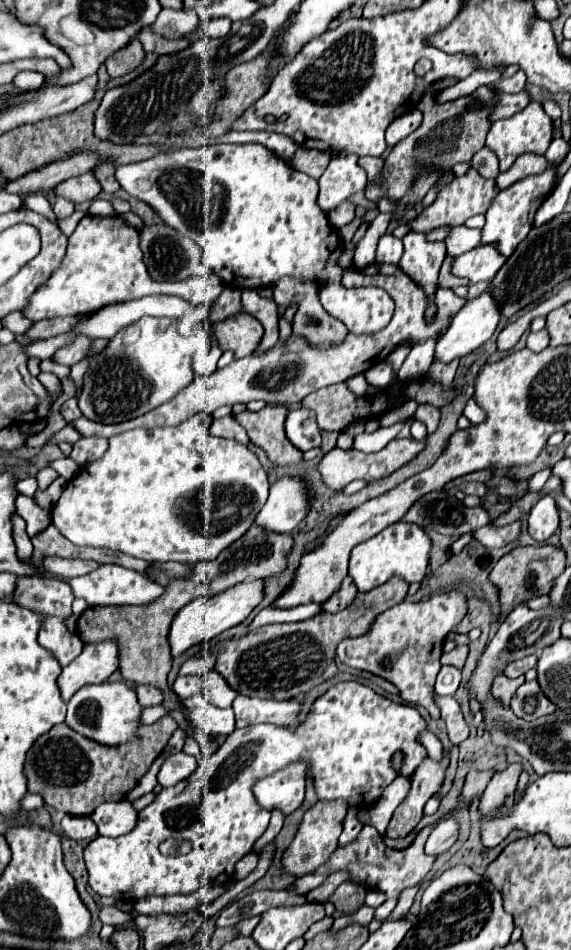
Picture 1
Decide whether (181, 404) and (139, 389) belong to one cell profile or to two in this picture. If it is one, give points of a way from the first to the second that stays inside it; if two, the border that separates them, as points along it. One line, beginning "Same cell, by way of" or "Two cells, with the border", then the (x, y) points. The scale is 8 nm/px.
Two cells, with the border (147, 413), (157, 408), (157, 406), (162, 406), (165, 402), (171, 401), (171, 398), (174, 398), (185, 386), (188, 386)

